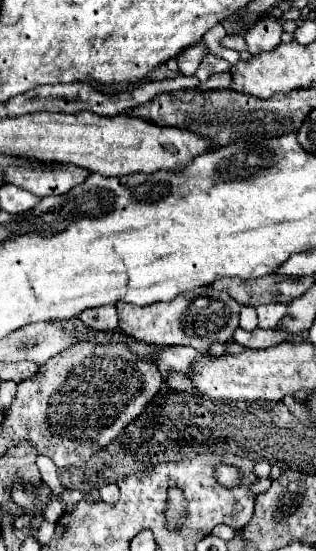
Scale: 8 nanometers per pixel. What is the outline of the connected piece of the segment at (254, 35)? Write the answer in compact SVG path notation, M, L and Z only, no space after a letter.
M265 16L259 22L255 22L247 32L245 32L245 42L247 42L247 50L255 56L263 50L273 50L275 46L279 46L281 42L281 22L273 16Z

